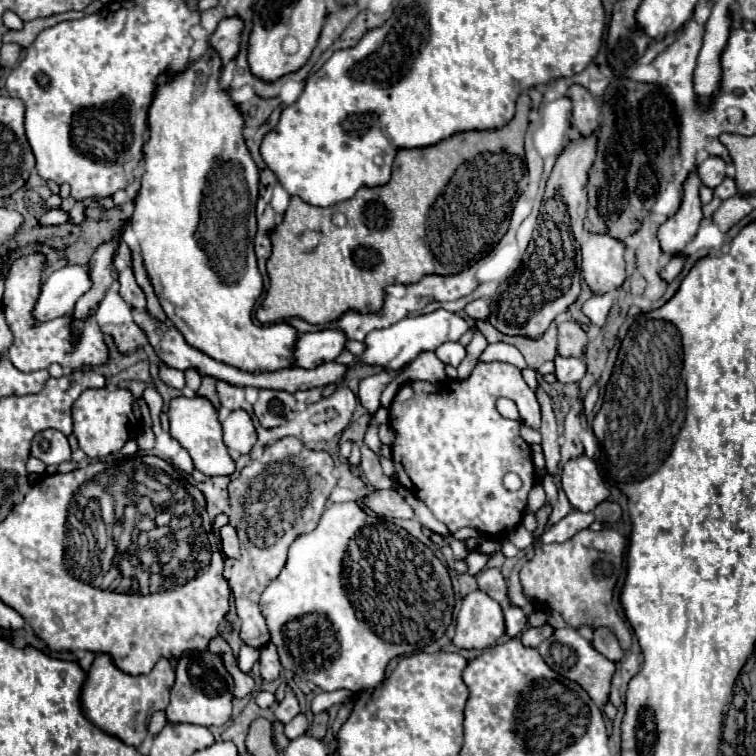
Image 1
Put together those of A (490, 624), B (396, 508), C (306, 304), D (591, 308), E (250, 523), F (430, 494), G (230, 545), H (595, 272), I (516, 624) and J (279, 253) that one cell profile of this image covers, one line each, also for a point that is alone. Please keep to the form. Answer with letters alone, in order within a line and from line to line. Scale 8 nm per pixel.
A
B
C J
D
E
F
G
H
I

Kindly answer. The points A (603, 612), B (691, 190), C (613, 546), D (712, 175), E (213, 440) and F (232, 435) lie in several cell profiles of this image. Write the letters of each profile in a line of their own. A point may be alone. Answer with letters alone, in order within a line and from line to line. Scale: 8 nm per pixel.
A C
B
D
E
F

